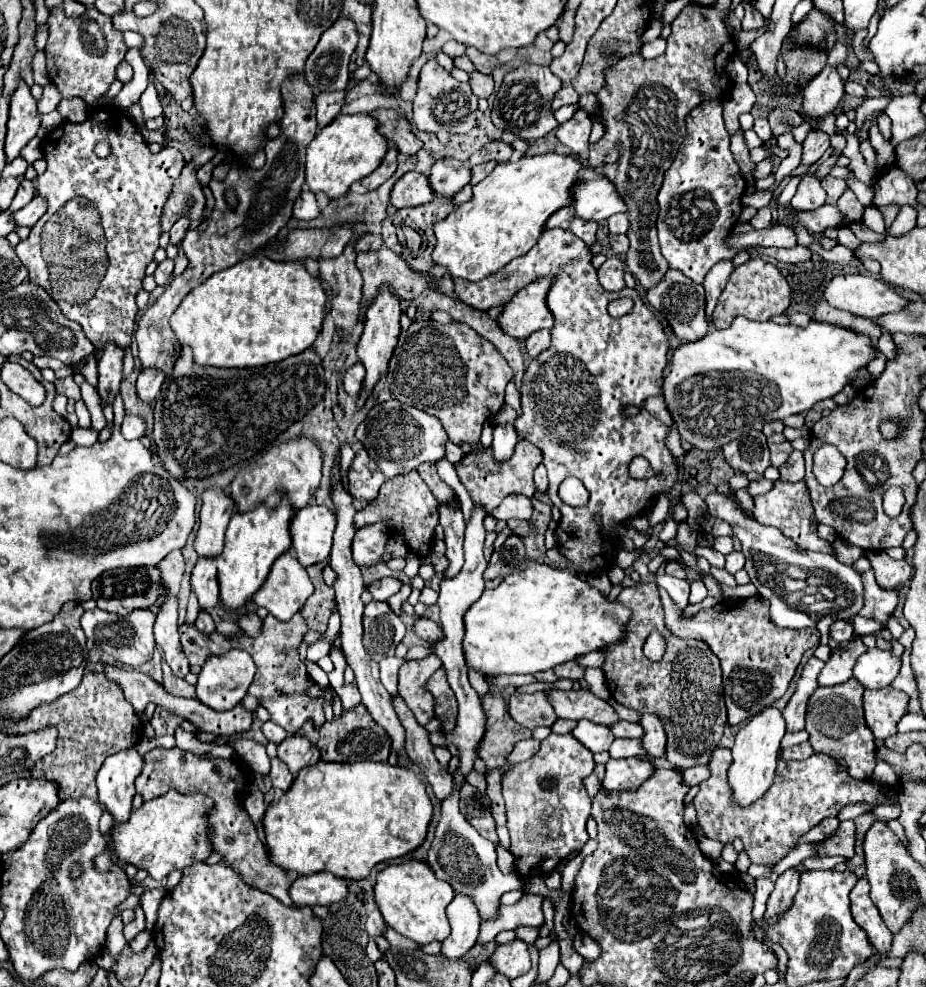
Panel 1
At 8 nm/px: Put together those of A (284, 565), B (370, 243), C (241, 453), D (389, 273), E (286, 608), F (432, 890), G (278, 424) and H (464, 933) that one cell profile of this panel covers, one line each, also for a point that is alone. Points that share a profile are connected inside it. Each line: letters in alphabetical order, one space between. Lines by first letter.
A E
B
C G
D
F
H

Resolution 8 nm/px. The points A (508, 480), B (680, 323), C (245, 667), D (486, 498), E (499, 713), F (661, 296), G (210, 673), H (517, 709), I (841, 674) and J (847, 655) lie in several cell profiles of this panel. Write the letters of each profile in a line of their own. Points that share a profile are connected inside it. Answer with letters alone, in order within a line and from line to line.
A D
B F
C G
E
H
I J

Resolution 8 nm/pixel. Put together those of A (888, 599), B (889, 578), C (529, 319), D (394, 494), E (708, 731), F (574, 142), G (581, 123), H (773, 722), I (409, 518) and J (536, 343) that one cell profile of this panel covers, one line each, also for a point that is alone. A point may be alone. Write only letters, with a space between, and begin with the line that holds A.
A
B
C
D I
E
F G
H
J

